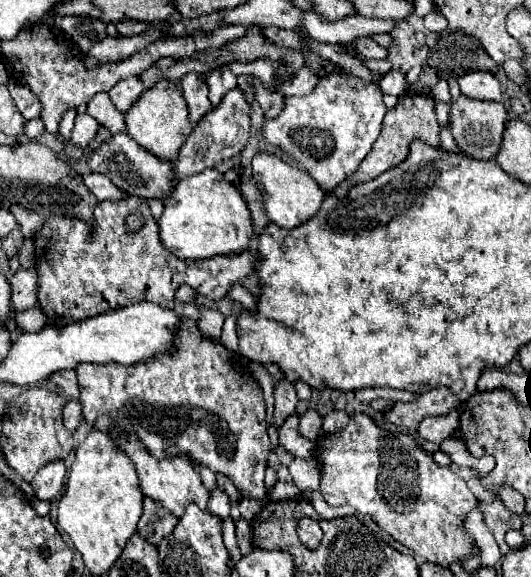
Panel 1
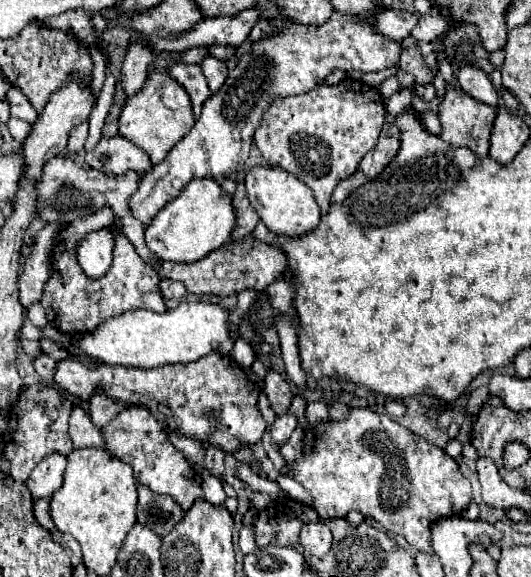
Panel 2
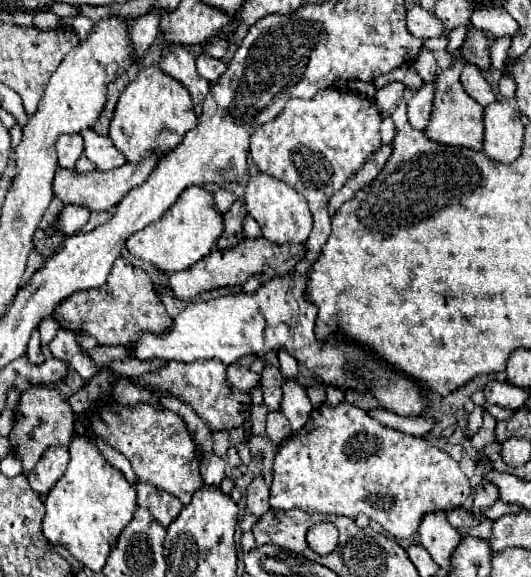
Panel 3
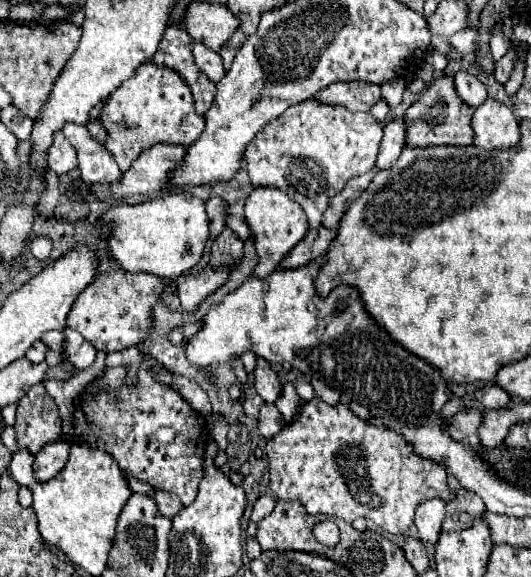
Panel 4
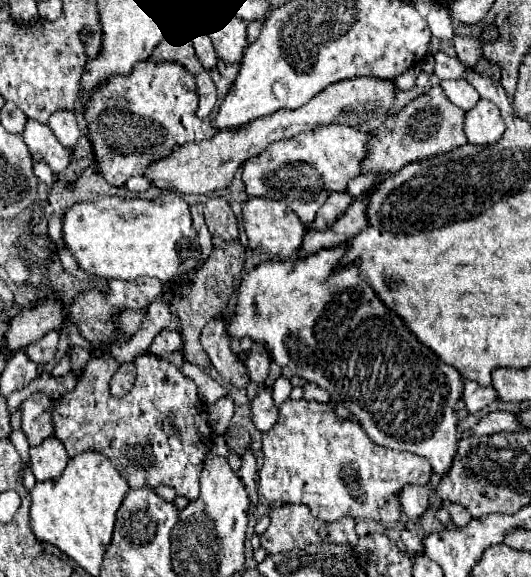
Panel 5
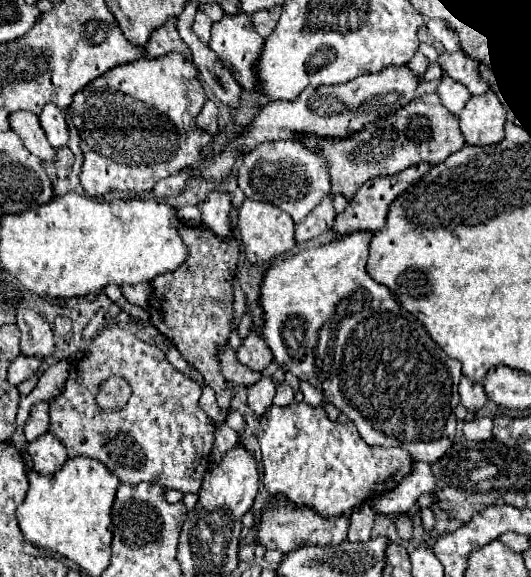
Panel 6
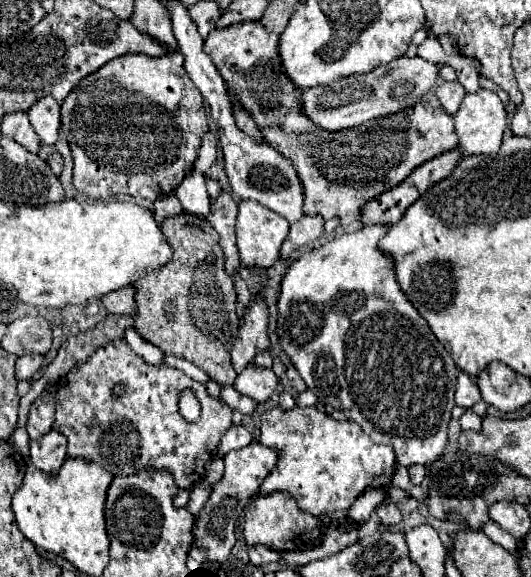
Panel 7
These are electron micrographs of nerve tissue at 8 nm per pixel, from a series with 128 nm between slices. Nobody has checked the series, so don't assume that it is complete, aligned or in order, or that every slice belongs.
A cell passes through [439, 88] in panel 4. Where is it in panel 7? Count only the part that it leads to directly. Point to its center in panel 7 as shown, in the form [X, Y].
[341, 171]

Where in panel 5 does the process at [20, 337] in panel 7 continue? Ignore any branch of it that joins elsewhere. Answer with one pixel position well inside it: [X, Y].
[41, 353]

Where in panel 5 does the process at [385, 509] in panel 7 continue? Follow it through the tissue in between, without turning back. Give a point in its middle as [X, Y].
[413, 543]

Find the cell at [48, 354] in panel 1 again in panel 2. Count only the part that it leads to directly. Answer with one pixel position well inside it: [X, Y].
[144, 339]

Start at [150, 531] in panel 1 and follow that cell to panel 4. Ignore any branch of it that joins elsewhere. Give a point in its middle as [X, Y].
[169, 505]

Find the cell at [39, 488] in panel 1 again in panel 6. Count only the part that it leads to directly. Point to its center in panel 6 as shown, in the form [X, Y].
[48, 453]

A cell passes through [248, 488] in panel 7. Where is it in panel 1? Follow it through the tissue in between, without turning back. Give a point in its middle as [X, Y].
[195, 552]

